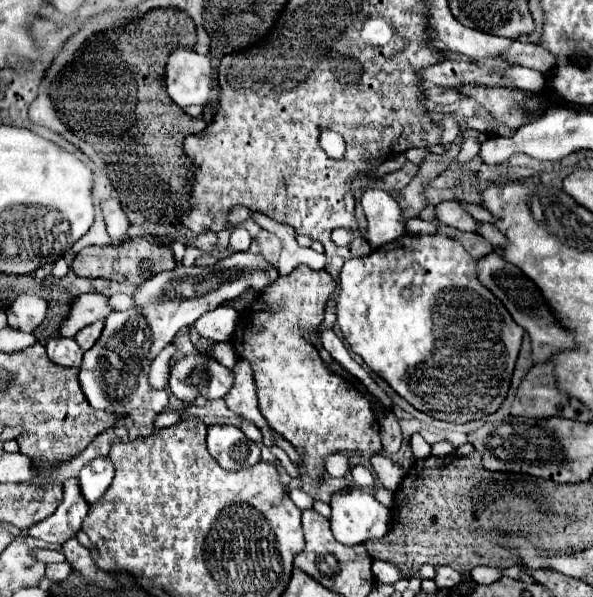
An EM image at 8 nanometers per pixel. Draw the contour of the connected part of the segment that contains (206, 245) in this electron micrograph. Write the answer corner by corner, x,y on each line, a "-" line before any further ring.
207,230
207,232
197,234
197,238
187,238
187,242
189,242
189,246
193,246
193,248
199,248
199,250
203,250
203,252
211,252
211,250
215,248
217,236
215,236
215,232

